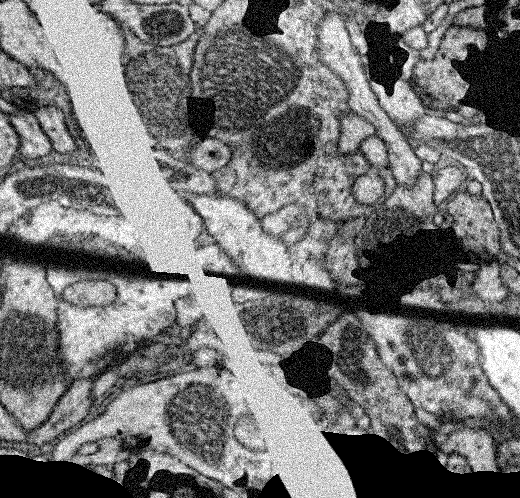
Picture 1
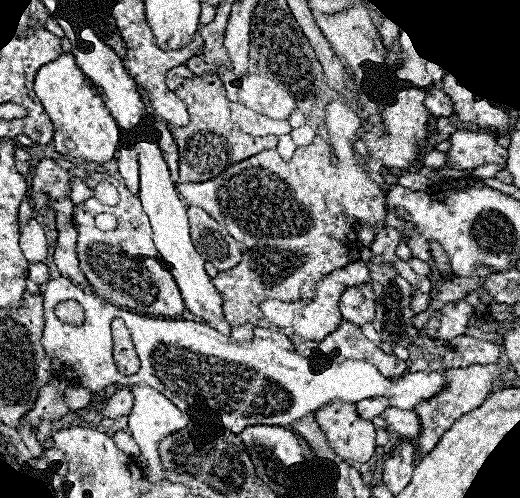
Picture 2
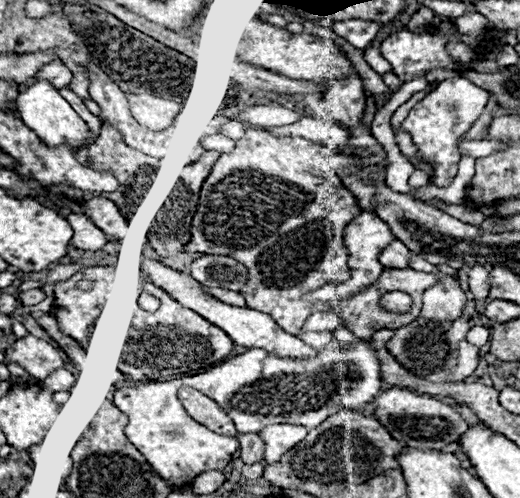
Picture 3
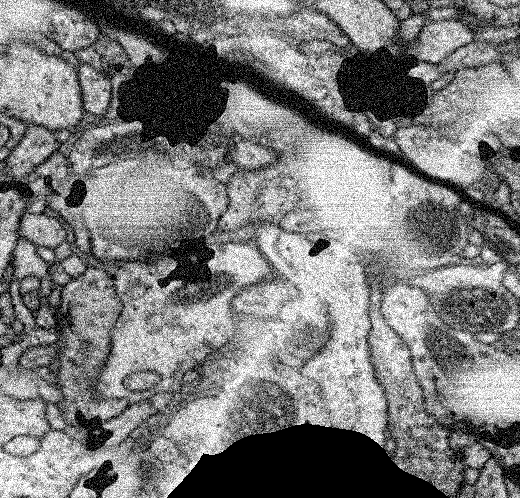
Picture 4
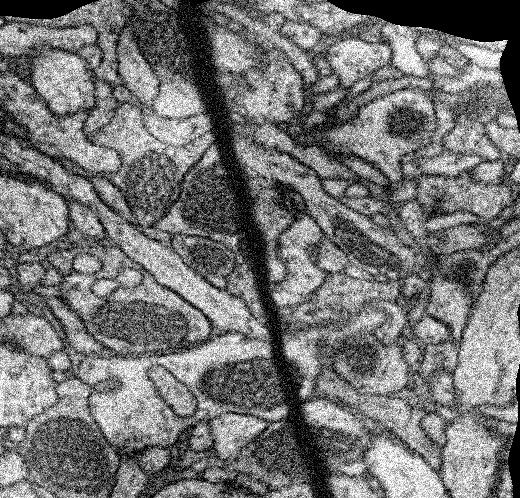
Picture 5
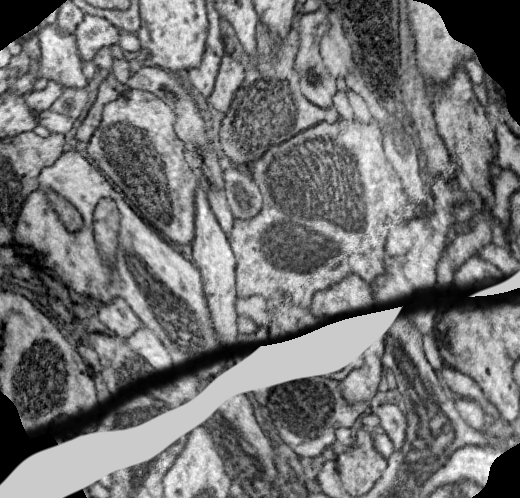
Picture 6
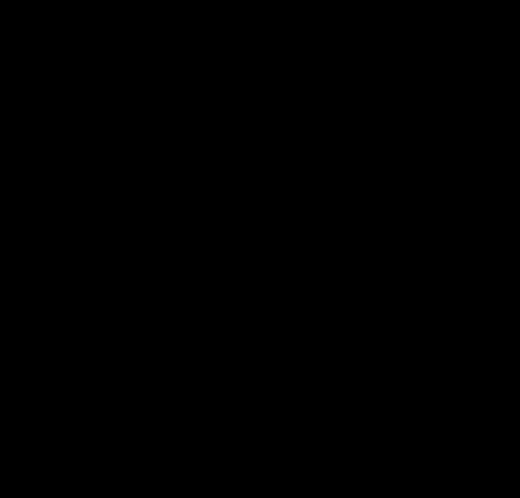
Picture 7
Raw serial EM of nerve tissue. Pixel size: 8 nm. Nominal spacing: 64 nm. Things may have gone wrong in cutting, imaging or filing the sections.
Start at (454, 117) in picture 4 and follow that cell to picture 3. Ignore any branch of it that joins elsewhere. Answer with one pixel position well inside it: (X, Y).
(511, 173)

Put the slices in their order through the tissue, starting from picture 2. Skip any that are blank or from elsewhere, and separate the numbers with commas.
2, 5, 3, 6, 1, 4

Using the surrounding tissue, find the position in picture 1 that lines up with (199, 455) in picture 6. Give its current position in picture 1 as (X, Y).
(383, 322)

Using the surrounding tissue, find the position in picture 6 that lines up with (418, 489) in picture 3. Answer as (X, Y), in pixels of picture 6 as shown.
(179, 473)

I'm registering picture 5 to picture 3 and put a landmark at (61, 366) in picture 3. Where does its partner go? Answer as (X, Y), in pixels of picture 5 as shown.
(55, 343)

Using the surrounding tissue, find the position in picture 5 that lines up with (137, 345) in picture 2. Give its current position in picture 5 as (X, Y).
(188, 382)

